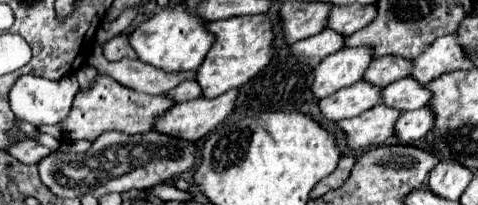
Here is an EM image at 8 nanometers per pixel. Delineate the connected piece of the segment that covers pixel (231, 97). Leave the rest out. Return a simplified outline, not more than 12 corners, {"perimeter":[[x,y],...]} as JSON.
{"perimeter":[[238,90],[178,102],[154,128],[200,140],[234,112]]}

